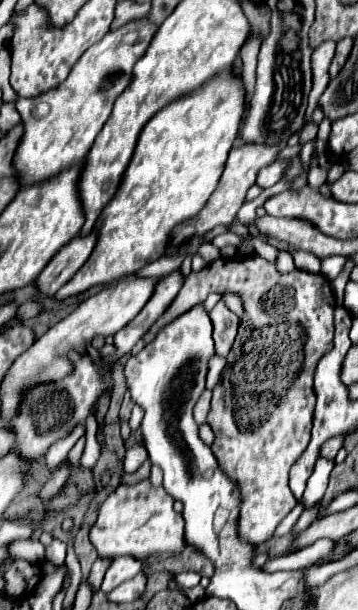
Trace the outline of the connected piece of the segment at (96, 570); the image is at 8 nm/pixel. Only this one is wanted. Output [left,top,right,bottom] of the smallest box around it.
[87,557,110,593]

